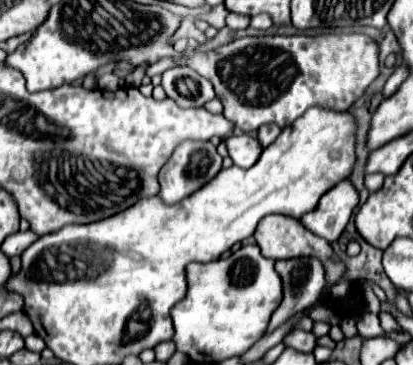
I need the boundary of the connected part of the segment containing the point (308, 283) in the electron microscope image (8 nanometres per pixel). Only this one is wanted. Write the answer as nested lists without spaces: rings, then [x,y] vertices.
[[[292,258],[278,260],[276,272],[282,278],[282,304],[274,310],[268,334],[286,324],[292,316],[316,304],[324,290],[324,268],[316,258]]]

